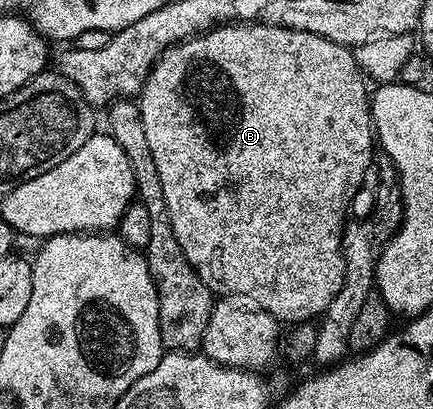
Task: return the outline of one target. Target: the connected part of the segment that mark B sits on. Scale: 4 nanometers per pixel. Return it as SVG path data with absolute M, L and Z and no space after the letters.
M228 23L215 27L193 39L176 43L155 63L137 96L141 121L145 121L145 138L149 141L149 150L153 152L157 173L161 173L161 190L165 192L165 209L169 209L173 237L177 237L181 253L185 253L189 265L193 265L201 281L205 281L212 292L223 297L238 297L260 311L269 312L283 325L303 325L318 320L329 301L337 297L345 281L343 229L349 219L347 210L371 167L375 151L377 155L369 87L367 91L363 82L365 76L359 69L352 48L325 41L325 37L317 37L313 33L270 27L264 23Z

